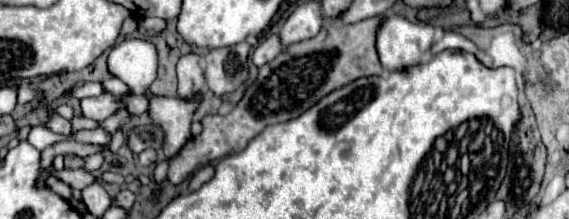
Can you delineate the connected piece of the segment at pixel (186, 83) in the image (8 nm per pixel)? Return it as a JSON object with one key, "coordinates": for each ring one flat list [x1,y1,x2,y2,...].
{"coordinates":[[188,54,178,62,178,92,176,98,190,100,204,88,204,70,200,64,200,56]]}

